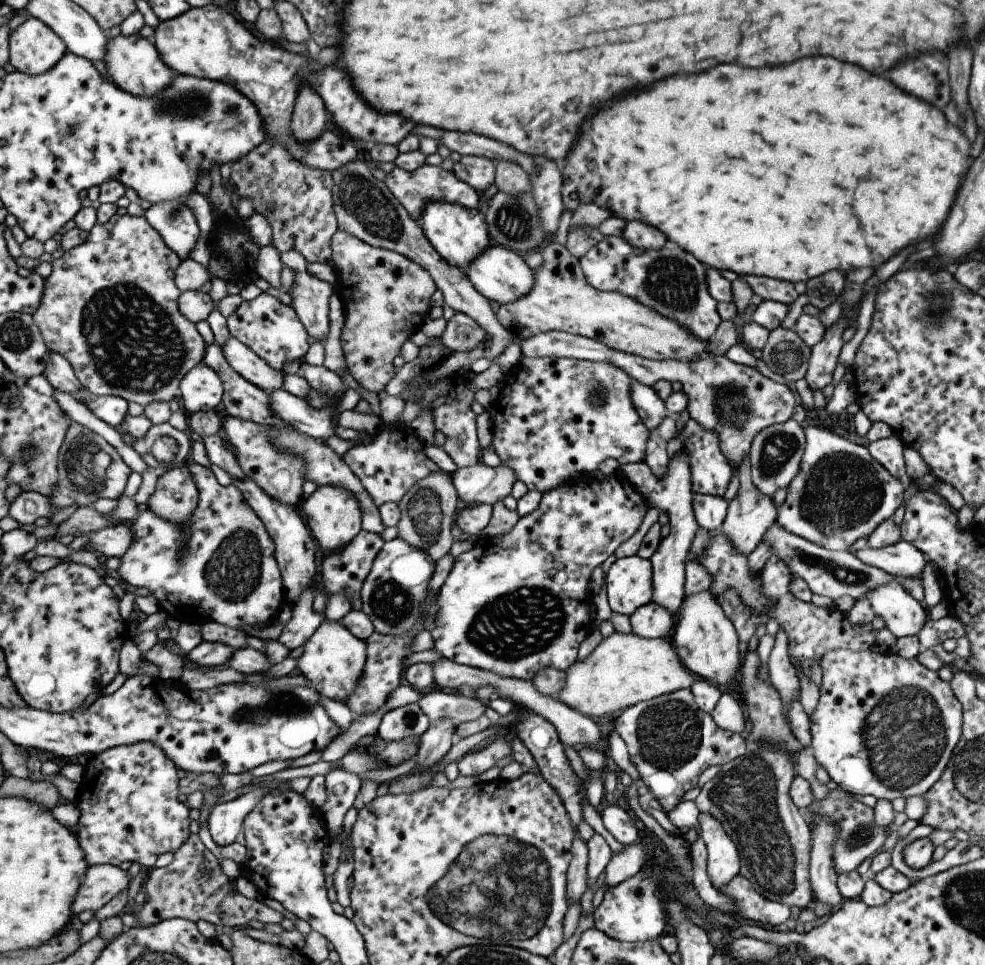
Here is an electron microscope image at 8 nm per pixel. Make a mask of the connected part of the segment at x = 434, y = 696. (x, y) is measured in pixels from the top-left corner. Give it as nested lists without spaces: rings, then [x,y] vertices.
[[[424,691],[424,696],[417,703],[430,718],[430,721],[449,720],[455,727],[468,720],[480,718],[487,707],[486,701],[478,697],[466,697],[462,693],[446,694],[443,691]]]

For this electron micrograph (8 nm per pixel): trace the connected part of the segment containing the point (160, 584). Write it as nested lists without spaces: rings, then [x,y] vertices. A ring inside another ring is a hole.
[[[189,460],[185,465],[194,477],[199,492],[189,536],[184,537],[172,523],[163,521],[150,510],[140,513],[134,518],[135,541],[120,559],[122,565],[114,575],[136,588],[148,588],[155,596],[160,611],[167,618],[181,623],[202,624],[212,620],[227,627],[244,628],[246,624],[254,622],[270,622],[283,604],[282,600],[286,600],[281,572],[275,559],[275,542],[235,484],[220,485],[210,467],[200,463]]]

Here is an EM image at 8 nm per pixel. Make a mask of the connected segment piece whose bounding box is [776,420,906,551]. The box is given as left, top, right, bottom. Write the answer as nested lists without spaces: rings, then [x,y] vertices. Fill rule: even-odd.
[[[801,424],[805,432],[806,450],[801,458],[801,469],[787,488],[785,502],[777,510],[778,523],[788,532],[813,542],[830,551],[848,551],[860,537],[868,537],[884,521],[893,518],[896,509],[904,502],[905,480],[893,477],[866,447],[840,437],[822,425]]]

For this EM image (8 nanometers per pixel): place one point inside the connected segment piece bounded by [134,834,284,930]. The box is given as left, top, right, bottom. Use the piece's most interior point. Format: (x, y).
(192, 887)

